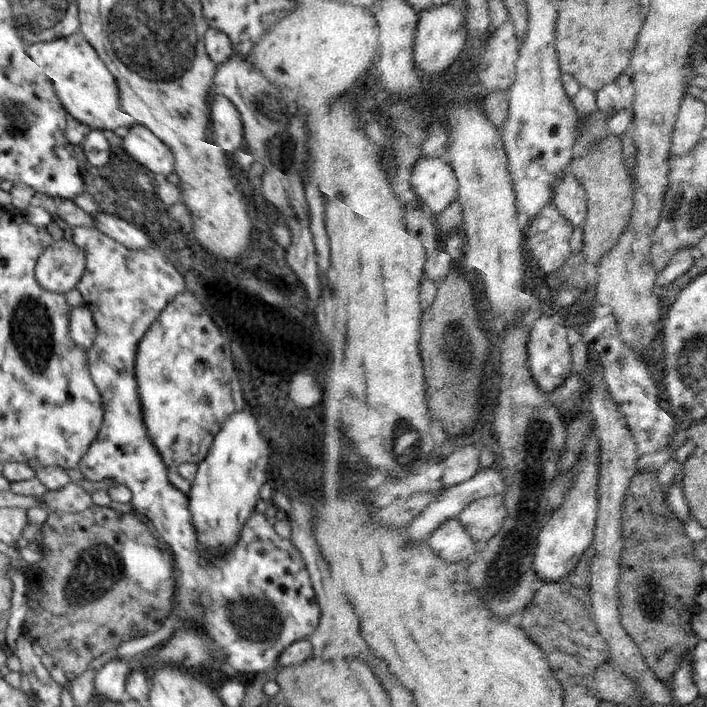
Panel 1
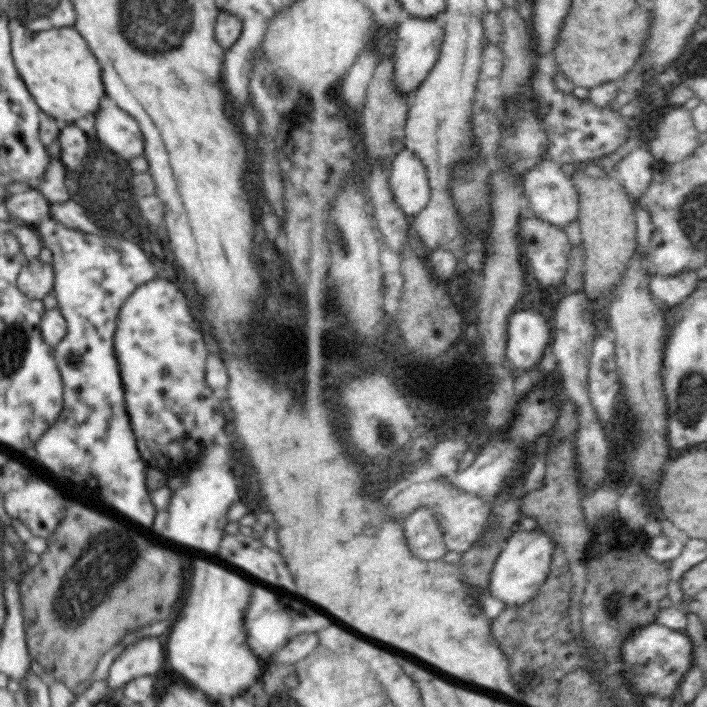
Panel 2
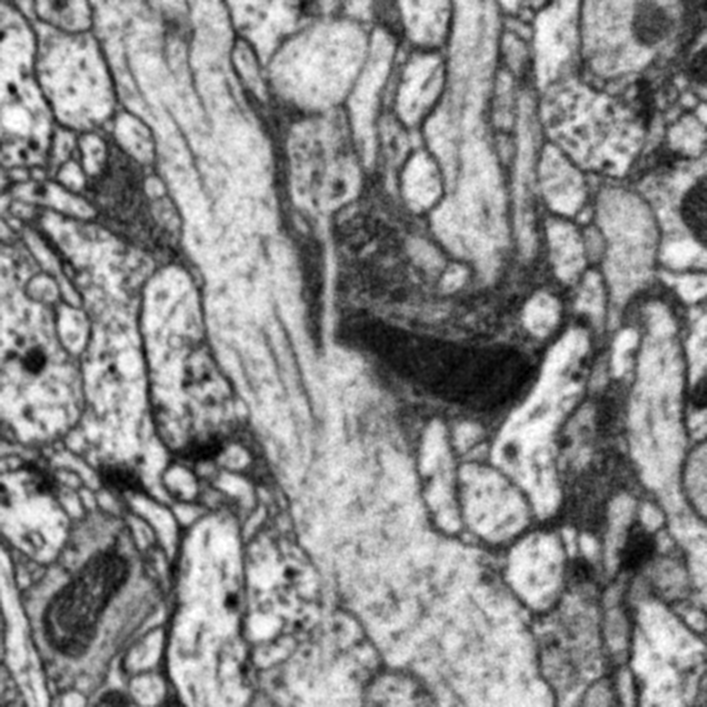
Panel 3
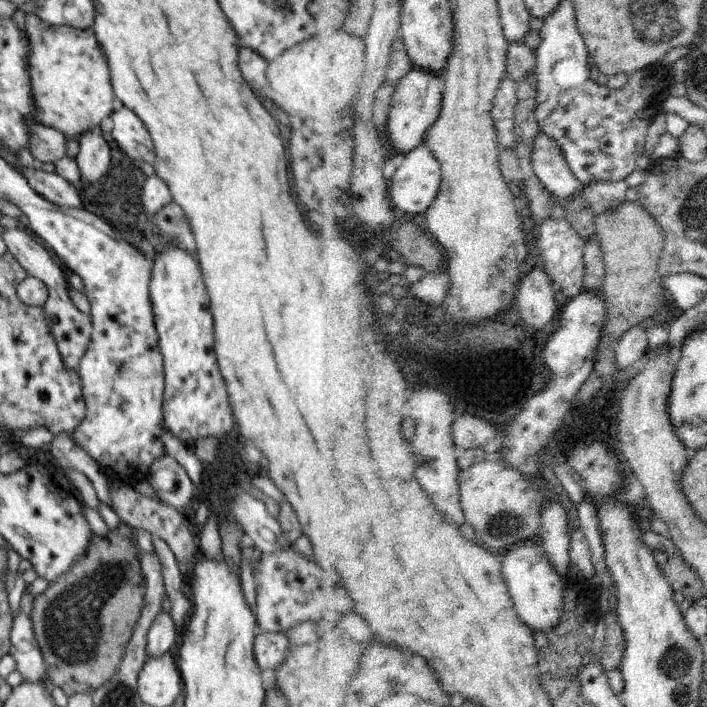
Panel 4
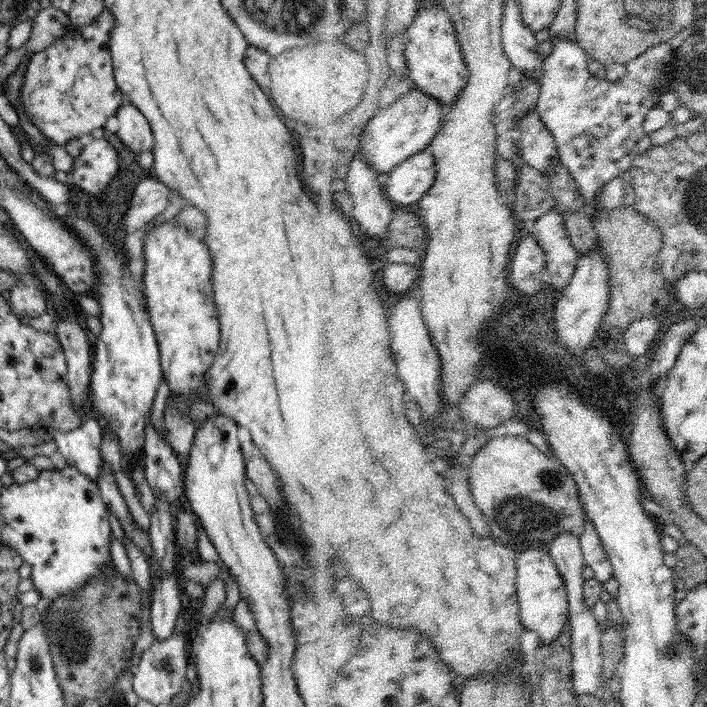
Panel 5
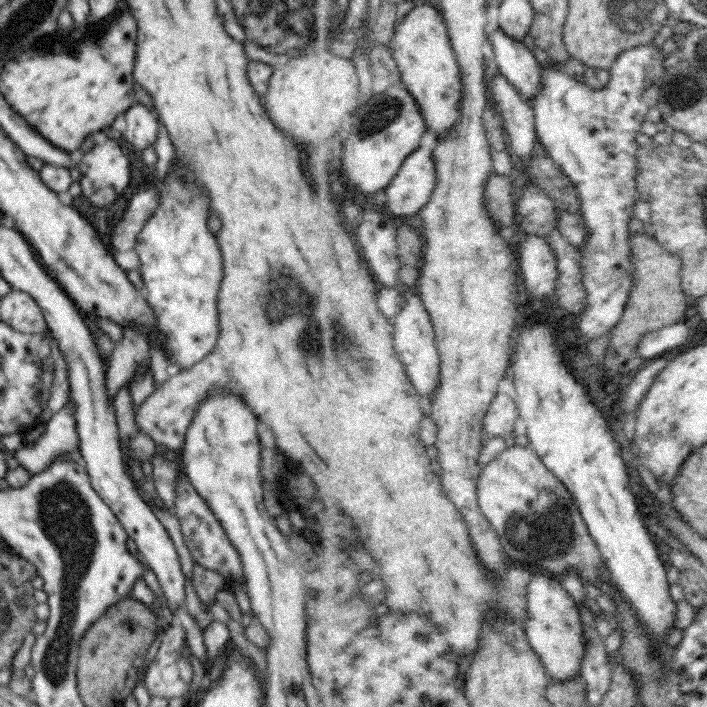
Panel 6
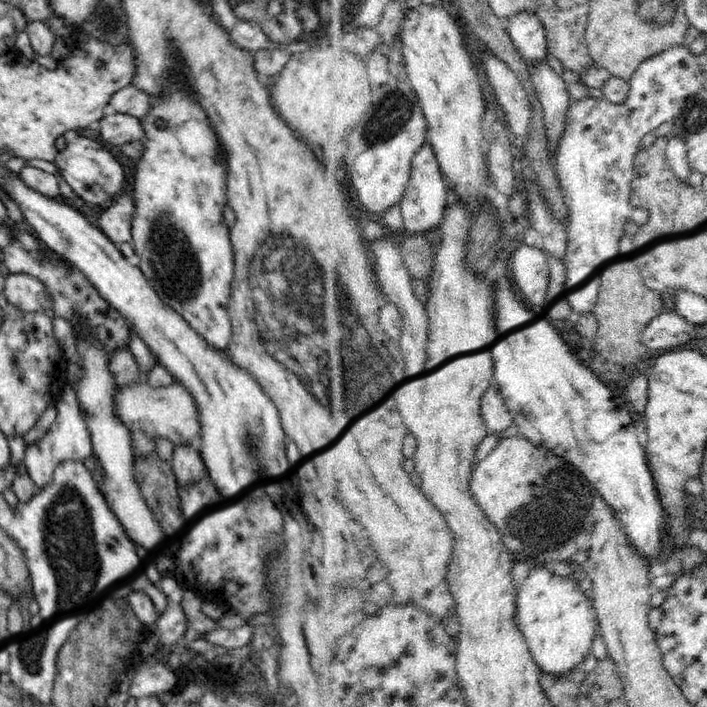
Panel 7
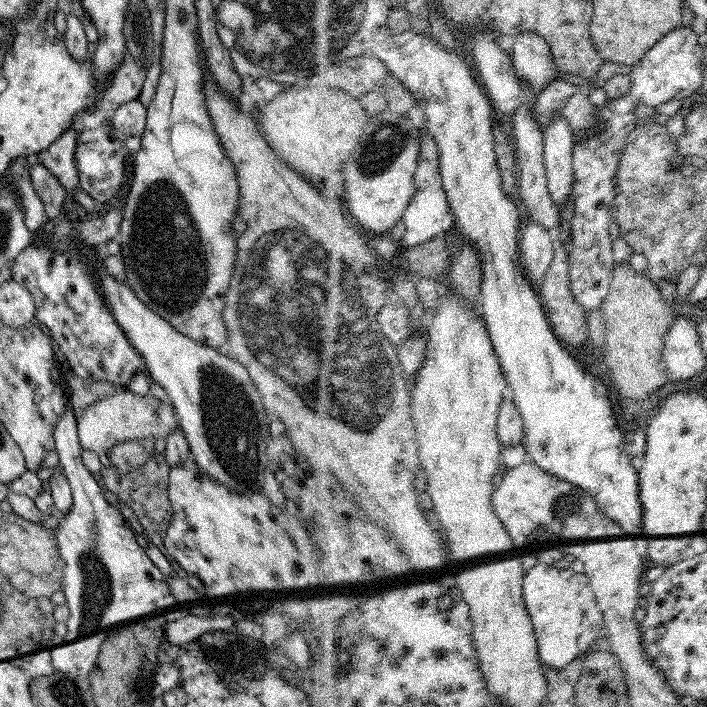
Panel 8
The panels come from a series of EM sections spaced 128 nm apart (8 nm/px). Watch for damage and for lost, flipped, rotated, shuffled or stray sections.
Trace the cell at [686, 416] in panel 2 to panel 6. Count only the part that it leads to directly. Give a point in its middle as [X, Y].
[690, 400]

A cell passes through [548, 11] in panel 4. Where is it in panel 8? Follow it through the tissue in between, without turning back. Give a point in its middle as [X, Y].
[534, 61]

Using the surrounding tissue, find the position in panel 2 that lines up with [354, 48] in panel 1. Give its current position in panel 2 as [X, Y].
[350, 29]

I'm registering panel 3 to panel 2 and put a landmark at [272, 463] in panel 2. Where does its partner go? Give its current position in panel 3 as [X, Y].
[289, 444]

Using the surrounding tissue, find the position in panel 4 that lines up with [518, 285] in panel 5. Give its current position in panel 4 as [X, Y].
[526, 304]

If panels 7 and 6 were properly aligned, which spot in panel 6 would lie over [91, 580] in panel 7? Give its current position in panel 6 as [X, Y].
[97, 561]

